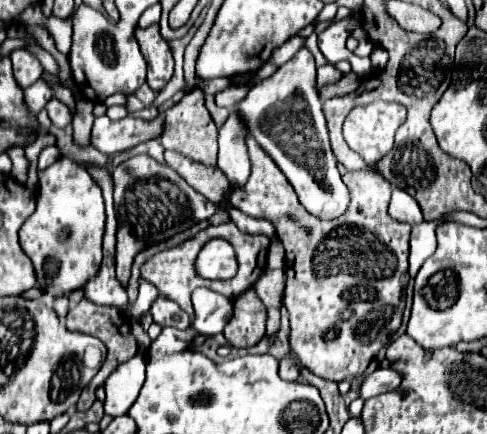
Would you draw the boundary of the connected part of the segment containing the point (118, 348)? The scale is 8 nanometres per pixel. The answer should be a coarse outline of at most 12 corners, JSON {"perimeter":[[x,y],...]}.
{"perimeter":[[85,298],[69,308],[65,326],[97,336],[107,358],[77,410],[95,402],[97,386],[137,352],[125,316]]}

